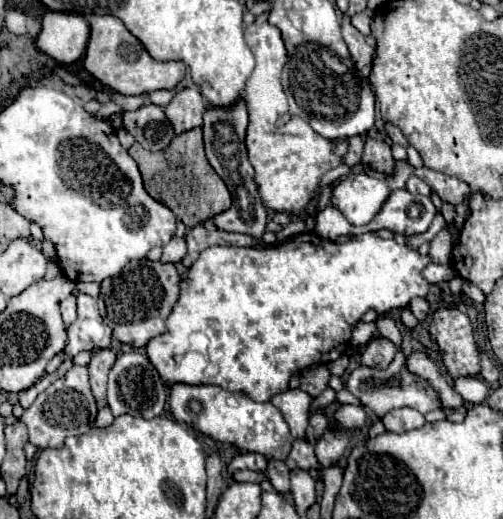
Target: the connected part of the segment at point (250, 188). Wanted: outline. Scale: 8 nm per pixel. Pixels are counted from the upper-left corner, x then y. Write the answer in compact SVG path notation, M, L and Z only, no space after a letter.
M237 101L231 109L217 109L209 107L203 115L203 135L205 135L205 151L209 165L217 171L217 175L225 181L233 205L215 217L215 225L223 231L235 231L235 233L245 233L251 235L253 239L261 239L265 233L265 223L267 223L267 211L261 203L261 197L257 193L255 185L255 171L247 159L247 149L245 149L245 129L247 129L247 107L245 101Z

